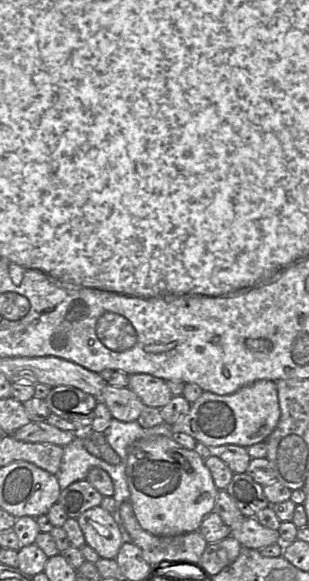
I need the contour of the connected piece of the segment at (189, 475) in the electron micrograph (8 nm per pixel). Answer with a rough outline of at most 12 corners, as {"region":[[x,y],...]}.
{"region":[[172,437],[135,441],[129,500],[156,536],[198,531],[218,489]]}

